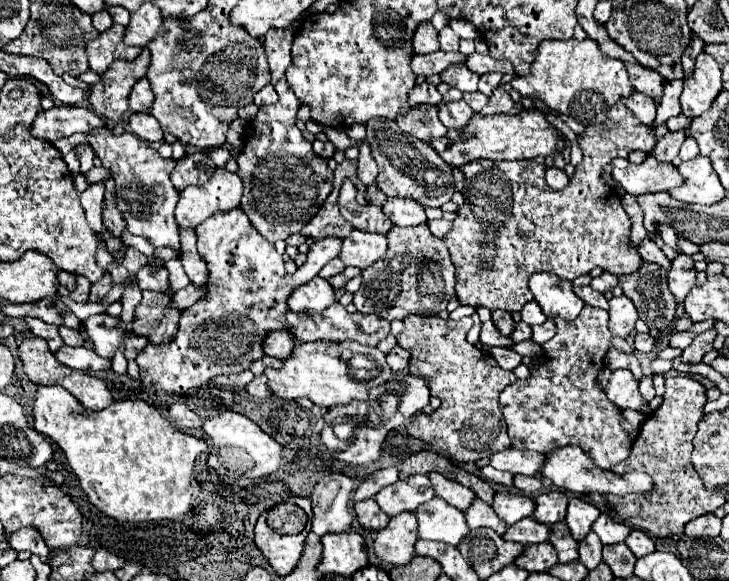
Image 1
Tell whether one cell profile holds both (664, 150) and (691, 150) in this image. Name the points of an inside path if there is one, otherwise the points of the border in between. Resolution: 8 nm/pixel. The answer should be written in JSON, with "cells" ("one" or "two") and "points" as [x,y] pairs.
{"cells":"two","points":[[678,156],[680,148],[682,147],[684,140],[687,138],[687,135]]}

